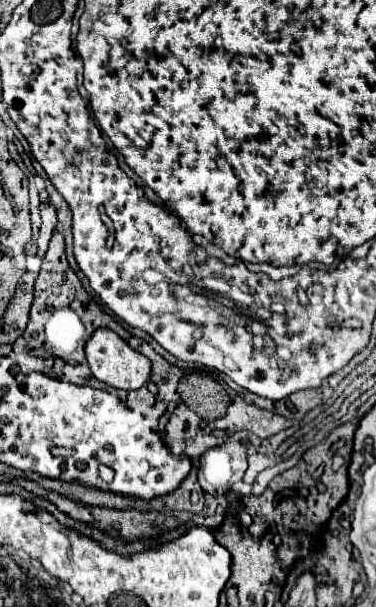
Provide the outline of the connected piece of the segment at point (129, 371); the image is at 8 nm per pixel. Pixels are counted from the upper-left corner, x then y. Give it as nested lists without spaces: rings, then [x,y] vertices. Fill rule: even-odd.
[[[96,329],[90,341],[86,343],[86,361],[90,365],[92,375],[116,389],[140,389],[148,377],[150,377],[150,361],[148,357],[136,353],[124,339],[120,339],[114,331],[110,329]]]

